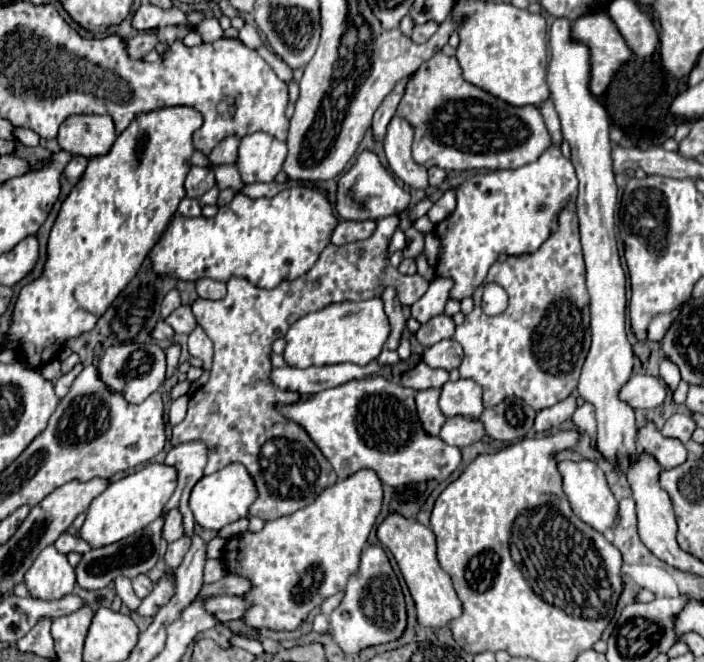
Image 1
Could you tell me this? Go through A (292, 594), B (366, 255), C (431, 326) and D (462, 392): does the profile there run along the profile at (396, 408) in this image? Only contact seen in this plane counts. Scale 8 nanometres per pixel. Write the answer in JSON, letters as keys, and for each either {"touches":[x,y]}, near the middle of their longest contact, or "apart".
{"A":{"touches":[364,468]},"B":{"touches":[307,434]},"C":"apart","D":"apart"}

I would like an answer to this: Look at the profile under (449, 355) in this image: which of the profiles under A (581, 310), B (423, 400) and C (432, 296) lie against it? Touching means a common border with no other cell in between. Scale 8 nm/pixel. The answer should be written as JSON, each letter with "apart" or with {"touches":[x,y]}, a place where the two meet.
{"A":{"touches":[461,348]},"B":"apart","C":"apart"}

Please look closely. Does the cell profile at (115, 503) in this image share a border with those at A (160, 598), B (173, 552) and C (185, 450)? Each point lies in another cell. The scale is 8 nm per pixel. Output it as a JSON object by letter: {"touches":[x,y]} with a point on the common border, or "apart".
{"A":"apart","B":"apart","C":{"touches":[176,483]}}

